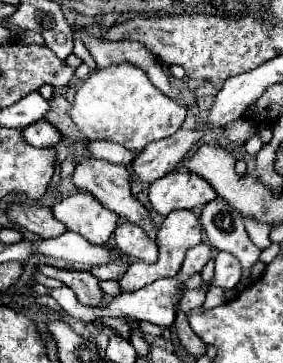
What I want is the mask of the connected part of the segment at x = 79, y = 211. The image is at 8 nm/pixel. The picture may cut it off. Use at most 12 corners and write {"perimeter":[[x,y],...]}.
{"perimeter":[[77,193],[53,207],[55,217],[103,245],[119,215],[93,195]]}

